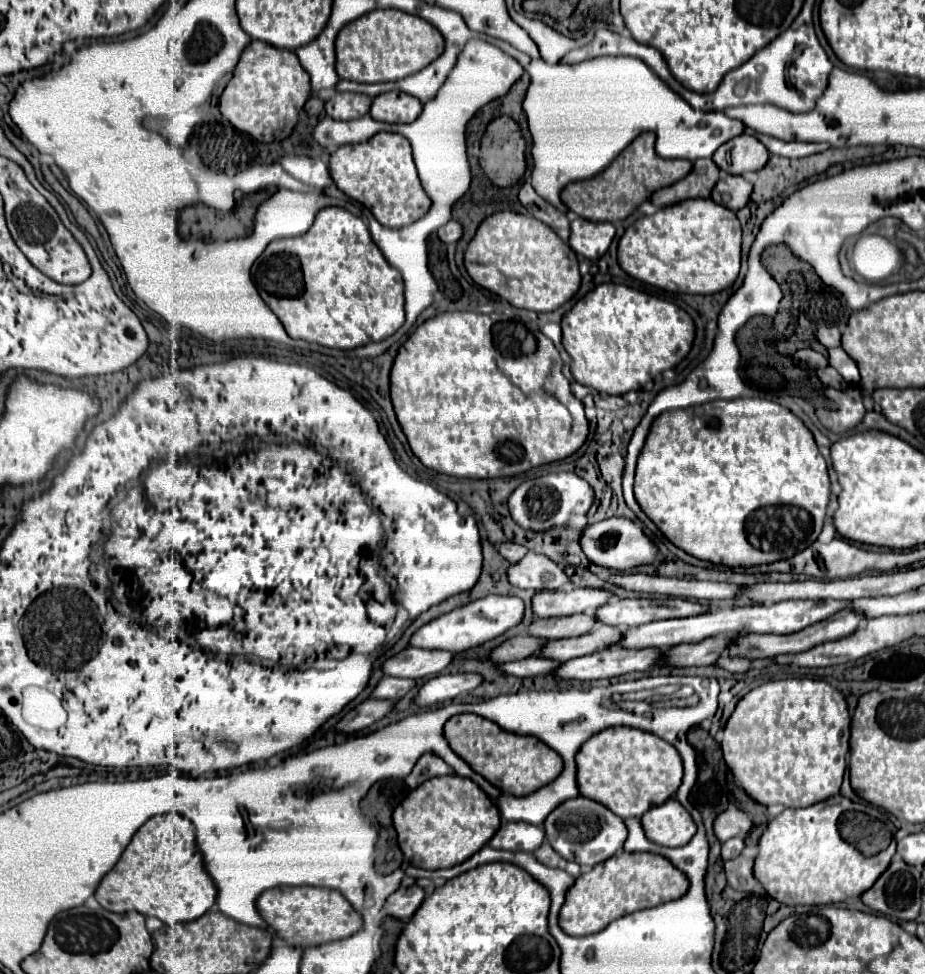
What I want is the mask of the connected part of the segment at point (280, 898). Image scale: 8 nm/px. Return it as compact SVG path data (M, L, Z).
M279 886L265 890L257 900L257 910L263 920L283 938L289 946L317 946L329 940L353 936L363 928L361 914L335 890L315 886Z

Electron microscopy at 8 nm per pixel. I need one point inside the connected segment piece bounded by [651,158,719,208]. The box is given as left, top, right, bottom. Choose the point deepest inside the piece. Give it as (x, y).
(699, 182)

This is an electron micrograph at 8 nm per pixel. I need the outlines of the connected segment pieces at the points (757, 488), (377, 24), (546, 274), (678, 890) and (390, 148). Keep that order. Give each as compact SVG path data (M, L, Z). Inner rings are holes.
M735 398L735 400L713 400L701 406L691 406L683 410L663 412L655 418L641 456L637 460L637 474L635 474L635 498L643 512L655 522L655 526L673 542L677 548L685 550L687 554L709 560L713 564L723 566L759 566L759 564L773 564L777 560L791 558L793 554L809 548L823 530L827 506L831 494L831 480L827 472L827 462L821 456L811 430L797 418L791 410L777 402L761 400L761 398Z
M373 10L349 22L335 42L337 74L355 82L395 82L403 80L439 58L445 50L441 32L419 16L409 16L401 10Z
M515 212L485 218L465 250L465 268L475 284L533 312L551 312L569 302L581 286L579 260L573 250L541 220Z
M619 852L575 880L561 908L559 926L571 936L595 934L601 932L615 918L677 900L685 896L687 890L687 876L677 870L665 856L649 852Z
M379 132L369 142L341 146L331 154L329 170L335 186L349 198L365 204L387 228L409 226L431 208L431 198L425 194L413 164L411 144L401 134Z

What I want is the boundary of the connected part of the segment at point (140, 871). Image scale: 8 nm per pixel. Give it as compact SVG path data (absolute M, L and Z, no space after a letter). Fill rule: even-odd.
M161 814L161 816L153 816L151 820L147 820L141 826L141 830L137 830L129 846L125 848L117 866L101 880L95 892L95 898L103 908L111 912L135 910L135 912L141 912L143 916L155 916L169 926L175 926L177 922L193 922L201 918L207 910L213 908L215 898L217 898L217 888L205 870L203 858L199 856L193 824L179 814Z

